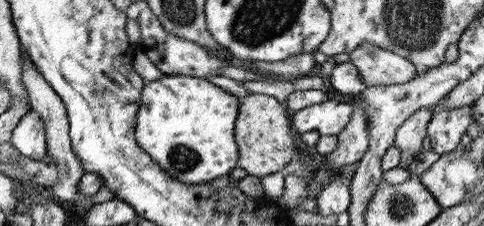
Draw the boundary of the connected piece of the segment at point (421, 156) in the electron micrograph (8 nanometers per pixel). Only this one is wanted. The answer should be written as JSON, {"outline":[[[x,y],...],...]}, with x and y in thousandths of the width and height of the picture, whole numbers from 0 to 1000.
{"outline":[[[866,478],[841,513],[841,527],[833,531],[816,575],[812,646],[829,668],[822,739],[845,761],[843,805],[862,801],[868,770],[876,765],[909,695],[876,668],[870,642],[890,513],[882,478]]]}

